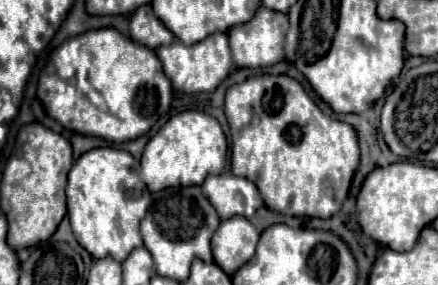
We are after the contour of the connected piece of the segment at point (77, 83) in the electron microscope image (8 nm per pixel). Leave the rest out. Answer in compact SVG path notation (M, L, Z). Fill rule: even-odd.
M114 27L94 29L86 31L84 35L70 37L51 52L41 73L43 74L39 77L37 96L52 118L62 123L62 127L66 123L70 131L96 135L114 143L132 141L150 131L158 117L168 113L170 101L173 99L170 79L166 79L156 53L148 47L142 47L140 43L134 43L130 37L124 37Z

